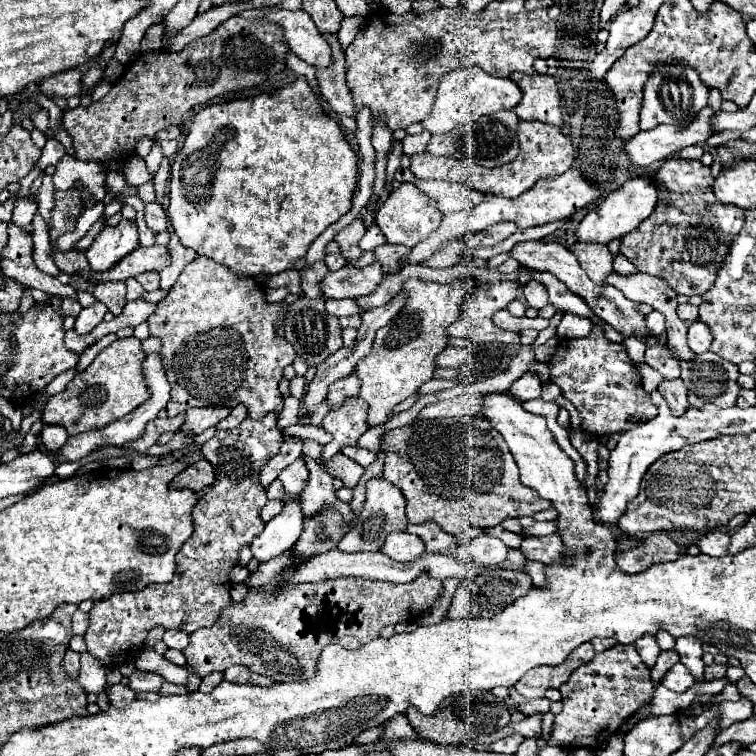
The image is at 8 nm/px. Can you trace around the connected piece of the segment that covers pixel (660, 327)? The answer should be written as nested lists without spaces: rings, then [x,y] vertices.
[[[656,310],[646,316],[646,324],[648,324],[648,328],[650,328],[654,334],[664,332],[664,316],[662,316],[660,312],[656,312]]]

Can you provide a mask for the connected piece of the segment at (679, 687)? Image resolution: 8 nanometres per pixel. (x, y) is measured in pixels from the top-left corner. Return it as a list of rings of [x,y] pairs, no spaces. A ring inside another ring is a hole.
[[[678,662],[678,664],[674,664],[668,672],[666,672],[666,676],[662,678],[662,684],[666,686],[666,688],[670,688],[672,692],[686,692],[690,686],[694,686],[694,678],[692,678],[692,674],[690,674],[690,670],[682,664],[682,662]]]

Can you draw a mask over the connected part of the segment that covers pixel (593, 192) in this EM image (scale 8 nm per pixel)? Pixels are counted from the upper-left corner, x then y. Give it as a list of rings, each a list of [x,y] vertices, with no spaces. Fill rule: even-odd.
[[[570,168],[570,170],[566,170],[564,174],[560,174],[556,178],[540,178],[540,182],[536,182],[536,186],[532,186],[532,190],[520,194],[518,198],[502,198],[502,196],[486,194],[482,204],[478,204],[474,208],[468,208],[468,210],[446,214],[442,218],[440,228],[434,230],[428,238],[424,238],[424,242],[414,246],[412,252],[404,258],[404,262],[418,264],[422,260],[428,260],[438,248],[444,246],[444,242],[454,240],[454,238],[462,238],[462,236],[472,234],[472,232],[482,232],[484,228],[488,228],[488,226],[492,226],[496,222],[508,220],[508,222],[514,222],[518,228],[530,228],[530,226],[538,226],[538,224],[570,218],[578,210],[582,210],[588,204],[592,204],[600,194],[602,194],[600,186],[590,184],[576,168]]]

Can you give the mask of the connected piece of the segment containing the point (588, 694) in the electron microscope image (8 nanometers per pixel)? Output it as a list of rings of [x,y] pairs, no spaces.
[[[616,644],[612,650],[596,654],[590,662],[574,670],[566,684],[560,688],[560,694],[564,708],[556,716],[548,744],[562,746],[566,750],[582,746],[598,748],[608,740],[608,736],[617,732],[625,718],[652,700],[654,686],[650,680],[650,670],[636,652],[636,646]]]

